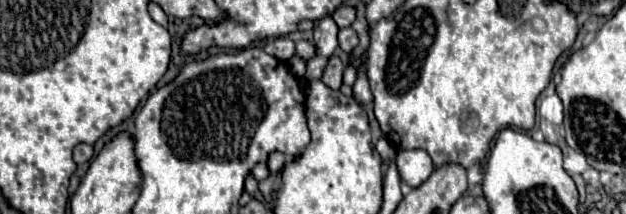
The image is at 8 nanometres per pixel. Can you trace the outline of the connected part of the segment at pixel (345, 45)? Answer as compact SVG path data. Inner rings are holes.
M345 27L339 31L339 47L345 51L345 53L351 53L357 45L357 33L351 29L351 27Z

